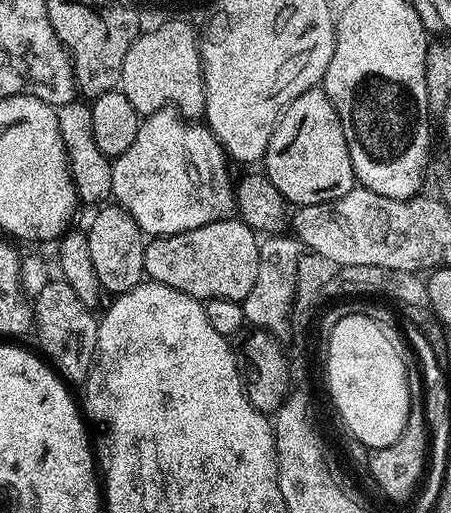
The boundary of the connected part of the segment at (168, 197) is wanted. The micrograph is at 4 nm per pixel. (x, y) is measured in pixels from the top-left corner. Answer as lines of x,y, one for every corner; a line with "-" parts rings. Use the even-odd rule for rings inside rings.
162,108
152,116
141,119
138,135
130,150
112,160
111,199
128,212
145,237
182,234
215,220
223,220
233,211
234,180
228,177
227,163
229,161
220,143
207,126
183,119
173,108

